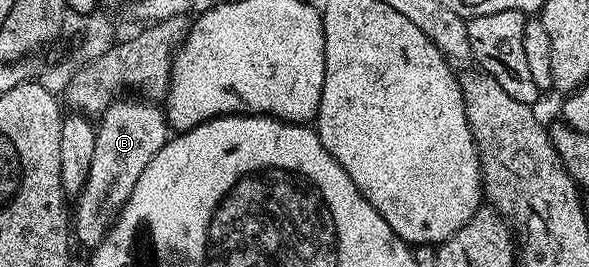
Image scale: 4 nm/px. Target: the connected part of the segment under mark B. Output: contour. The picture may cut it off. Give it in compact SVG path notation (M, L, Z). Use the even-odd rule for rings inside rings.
M118 99L112 101L107 107L107 111L101 114L96 122L95 128L95 156L91 159L91 175L87 175L87 183L81 188L80 193L76 194L77 209L71 213L71 233L81 245L86 245L89 251L92 251L105 240L109 233L109 228L117 220L118 212L127 203L131 191L135 191L135 183L139 183L139 175L155 159L155 155L162 149L166 141L171 137L171 126L165 120L165 110L160 104L150 103L145 99L136 99L137 101L125 101Z

